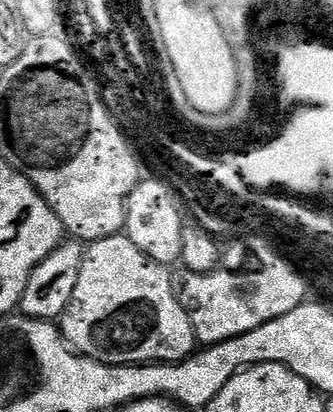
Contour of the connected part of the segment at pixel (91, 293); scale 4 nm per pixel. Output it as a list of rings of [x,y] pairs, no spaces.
[[[123,233],[87,244],[82,273],[78,273],[78,285],[74,285],[74,297],[70,297],[70,305],[66,305],[58,320],[61,335],[76,354],[105,363],[107,367],[179,363],[187,359],[197,350],[198,344],[194,325],[190,325],[190,317],[186,317],[186,309],[178,305],[172,277],[173,272],[165,264],[146,257],[146,253],[142,253],[142,249],[138,249],[138,245]]]

